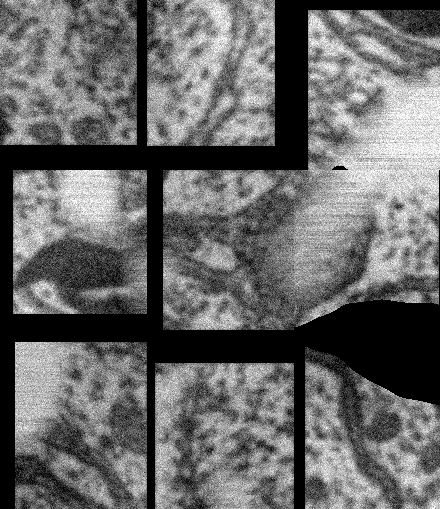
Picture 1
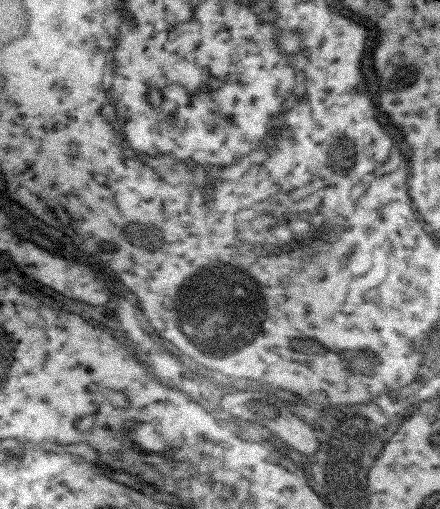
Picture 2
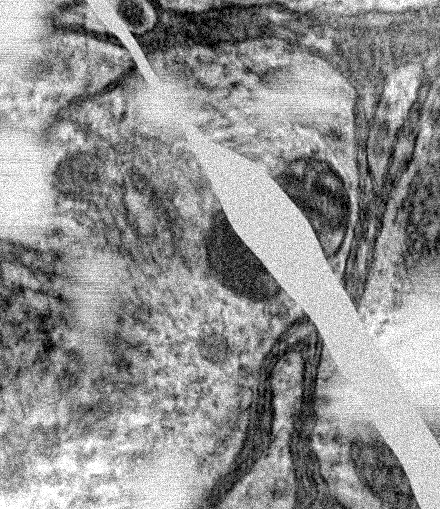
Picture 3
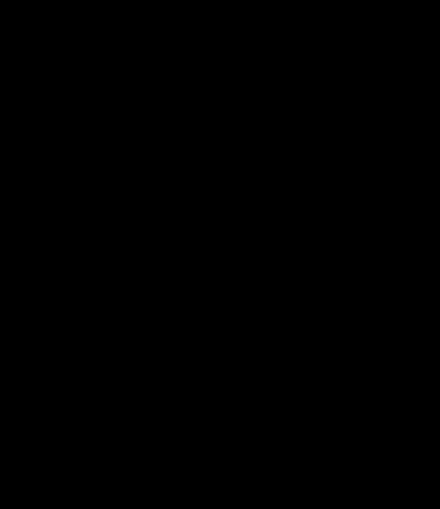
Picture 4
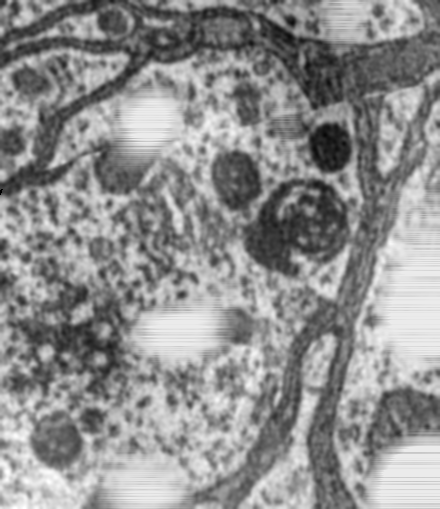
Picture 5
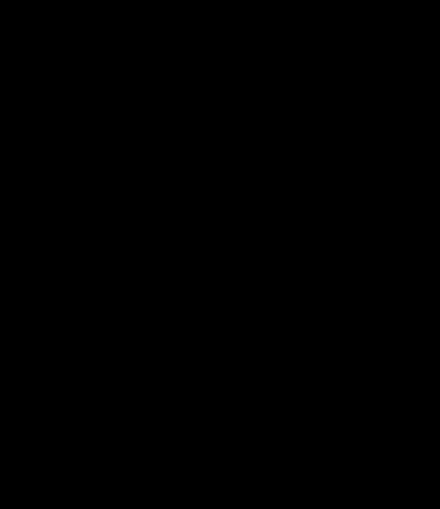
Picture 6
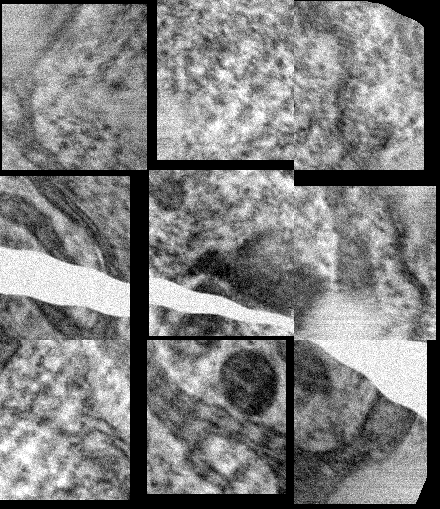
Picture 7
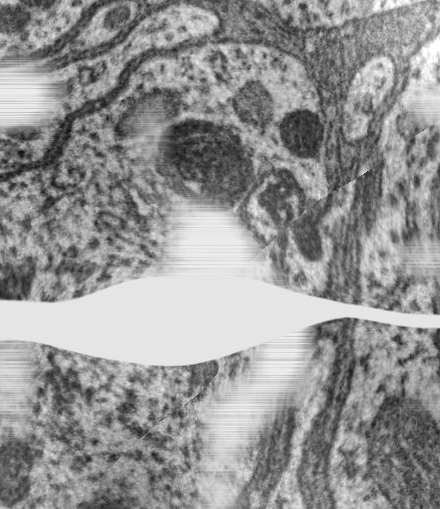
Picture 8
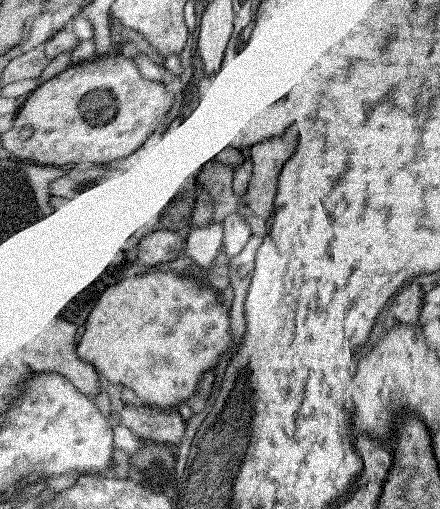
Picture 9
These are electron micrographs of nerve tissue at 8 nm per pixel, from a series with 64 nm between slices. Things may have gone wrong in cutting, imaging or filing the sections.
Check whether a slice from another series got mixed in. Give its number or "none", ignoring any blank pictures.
9

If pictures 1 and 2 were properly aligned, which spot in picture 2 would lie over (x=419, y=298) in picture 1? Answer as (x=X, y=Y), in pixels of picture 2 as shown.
(x=32, y=467)

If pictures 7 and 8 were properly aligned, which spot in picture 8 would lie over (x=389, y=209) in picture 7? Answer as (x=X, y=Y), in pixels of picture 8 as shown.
(x=68, y=116)

